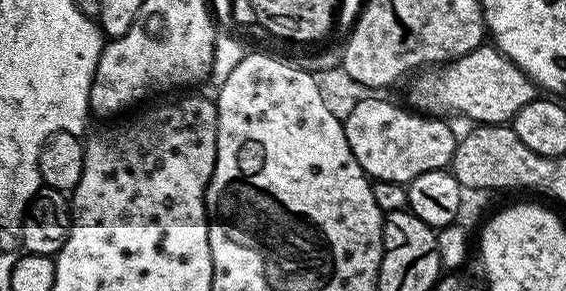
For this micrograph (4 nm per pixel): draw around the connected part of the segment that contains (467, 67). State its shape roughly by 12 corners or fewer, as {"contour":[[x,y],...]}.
{"contour":[[491,43],[417,72],[421,115],[511,122],[536,82]]}

